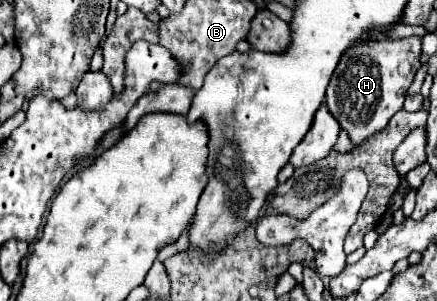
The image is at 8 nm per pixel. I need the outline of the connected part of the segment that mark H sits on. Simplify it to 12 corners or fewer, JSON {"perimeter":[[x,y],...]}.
{"perimeter":[[418,36],[357,43],[327,109],[357,147],[403,109]]}

